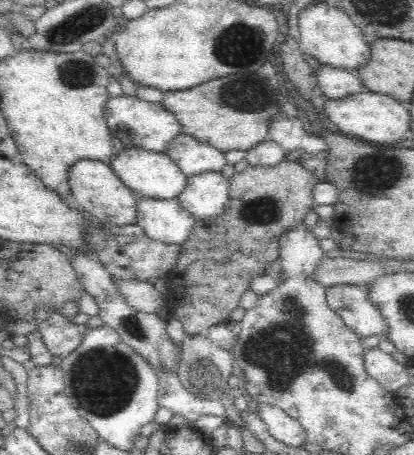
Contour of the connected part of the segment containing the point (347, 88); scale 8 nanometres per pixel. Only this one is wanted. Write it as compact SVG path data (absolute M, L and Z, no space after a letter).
M321 65L315 72L322 98L338 100L346 96L369 92L356 73Z

